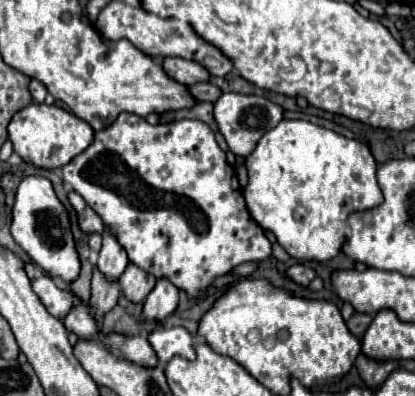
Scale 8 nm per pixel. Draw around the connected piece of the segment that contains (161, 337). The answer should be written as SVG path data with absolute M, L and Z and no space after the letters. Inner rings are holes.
M185 327L157 329L149 333L149 343L155 349L161 365L167 365L171 357L183 357L187 361L195 361L193 335Z

